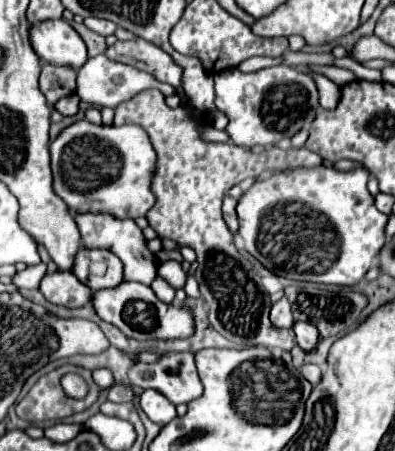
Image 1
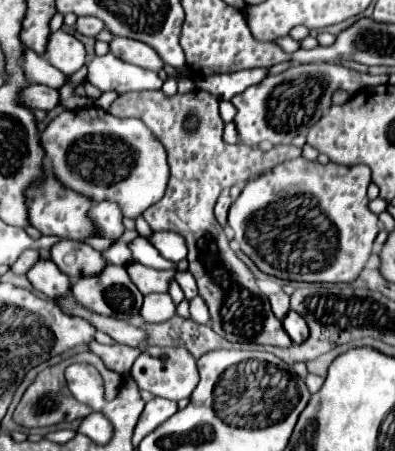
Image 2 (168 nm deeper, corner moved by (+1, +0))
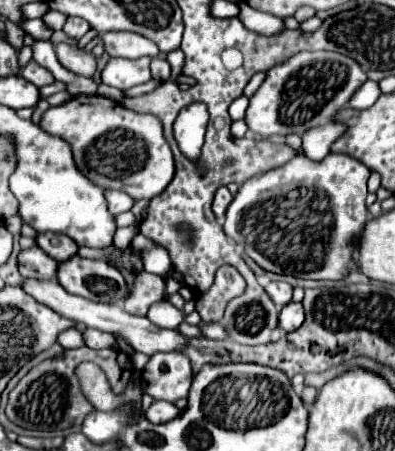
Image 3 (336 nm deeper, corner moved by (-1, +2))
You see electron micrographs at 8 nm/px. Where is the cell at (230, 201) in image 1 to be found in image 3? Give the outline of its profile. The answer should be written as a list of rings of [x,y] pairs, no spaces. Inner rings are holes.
[[[219,187],[219,189],[215,191],[213,203],[211,203],[213,213],[215,213],[217,217],[223,217],[223,215],[225,215],[225,209],[227,209],[229,203],[231,203],[231,199],[233,199],[233,195],[229,193],[229,189],[227,189],[227,187]]]

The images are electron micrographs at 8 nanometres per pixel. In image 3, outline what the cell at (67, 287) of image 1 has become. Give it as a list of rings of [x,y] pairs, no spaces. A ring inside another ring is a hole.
[[[37,245],[31,249],[21,249],[17,255],[17,267],[23,277],[33,279],[55,279],[57,261],[53,261],[45,251],[41,251]]]

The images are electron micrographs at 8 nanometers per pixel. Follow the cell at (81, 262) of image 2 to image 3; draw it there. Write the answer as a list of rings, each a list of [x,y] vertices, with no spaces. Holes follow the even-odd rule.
[[[37,233],[35,241],[55,261],[67,261],[77,253],[77,243],[61,233]]]

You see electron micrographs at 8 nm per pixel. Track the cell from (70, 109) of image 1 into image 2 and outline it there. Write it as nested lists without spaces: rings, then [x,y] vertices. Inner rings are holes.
[[[29,85],[21,93],[21,103],[31,107],[31,109],[45,109],[51,111],[59,105],[61,97],[57,89],[51,89],[47,85]]]

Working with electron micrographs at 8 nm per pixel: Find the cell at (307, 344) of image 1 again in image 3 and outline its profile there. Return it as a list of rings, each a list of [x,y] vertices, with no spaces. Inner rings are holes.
[[[287,303],[281,313],[279,313],[279,327],[283,331],[293,331],[297,327],[301,327],[301,321],[303,321],[303,305],[301,303]]]

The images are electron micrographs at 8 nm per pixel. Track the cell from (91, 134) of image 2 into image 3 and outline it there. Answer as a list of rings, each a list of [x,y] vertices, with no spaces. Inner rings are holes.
[[[77,95],[63,105],[49,107],[39,125],[71,143],[79,171],[95,185],[125,191],[135,201],[149,201],[163,193],[175,175],[175,161],[163,135],[161,119],[149,113],[135,113],[109,97]]]

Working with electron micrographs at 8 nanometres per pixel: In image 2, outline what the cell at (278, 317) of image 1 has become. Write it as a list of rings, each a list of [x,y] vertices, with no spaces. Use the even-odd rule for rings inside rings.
[[[283,291],[271,295],[269,301],[271,301],[271,309],[277,319],[283,319],[289,313],[289,295],[285,295]]]

